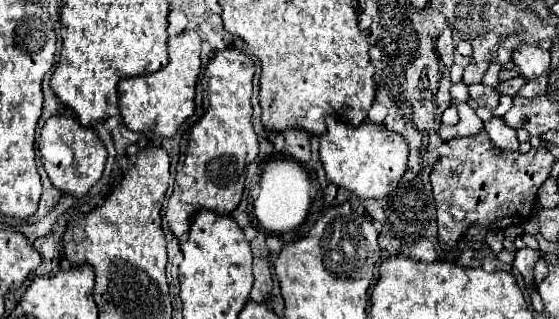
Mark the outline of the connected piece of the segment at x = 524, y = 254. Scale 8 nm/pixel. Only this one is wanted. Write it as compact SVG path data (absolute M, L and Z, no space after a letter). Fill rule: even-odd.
M523 248L515 254L515 262L513 266L523 274L527 286L533 282L533 268L535 268L535 262L543 258L543 250L531 250L531 248Z

